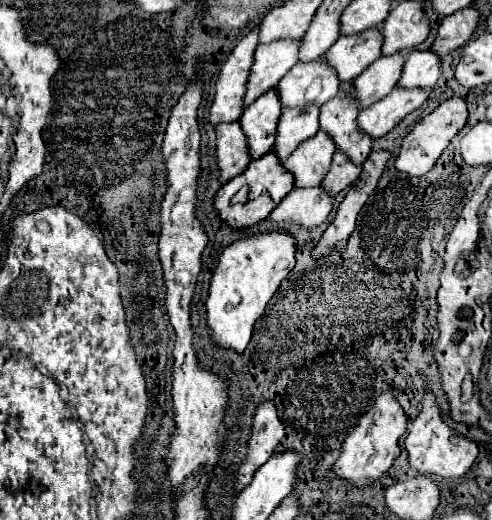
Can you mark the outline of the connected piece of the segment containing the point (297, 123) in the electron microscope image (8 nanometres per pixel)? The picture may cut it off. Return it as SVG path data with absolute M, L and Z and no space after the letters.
M319 105L301 111L283 109L283 115L277 125L277 139L273 145L273 151L279 155L281 161L285 161L291 151L295 151L295 145L303 143L319 131L319 109Z

